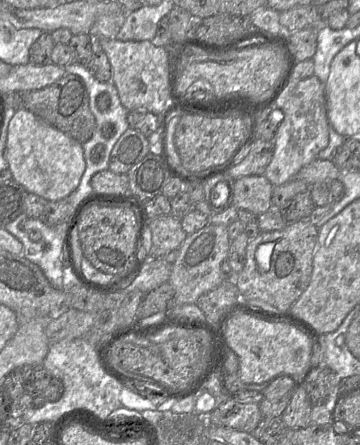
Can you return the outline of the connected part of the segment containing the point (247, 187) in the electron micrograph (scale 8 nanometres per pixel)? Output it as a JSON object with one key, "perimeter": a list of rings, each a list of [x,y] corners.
{"perimeter":[[[248,175],[234,179],[233,205],[256,215],[272,208],[273,185],[262,175]]]}

